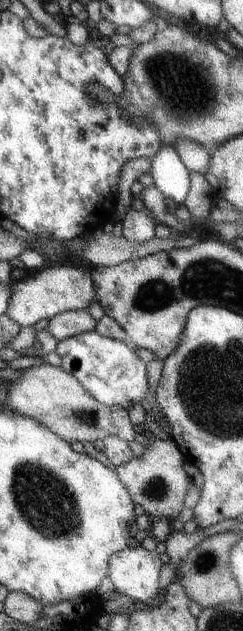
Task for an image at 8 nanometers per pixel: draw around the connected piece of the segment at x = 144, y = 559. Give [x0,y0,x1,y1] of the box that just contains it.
[107,544,162,602]

